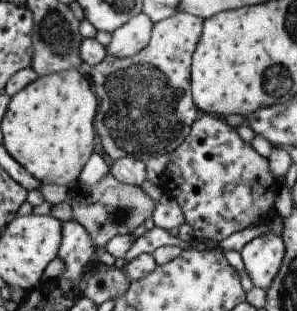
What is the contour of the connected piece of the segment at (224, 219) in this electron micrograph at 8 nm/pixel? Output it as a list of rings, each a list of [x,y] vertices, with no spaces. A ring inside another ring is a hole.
[[[204,114],[191,123],[188,135],[173,149],[165,169],[176,173],[176,179],[168,181],[174,185],[170,193],[176,195],[175,201],[182,209],[184,222],[193,229],[193,237],[212,239],[218,243],[232,232],[261,223],[261,218],[267,221],[274,214],[273,203],[280,183],[272,175],[269,166],[268,159],[258,155],[249,143],[242,141],[233,127],[216,116]]]

